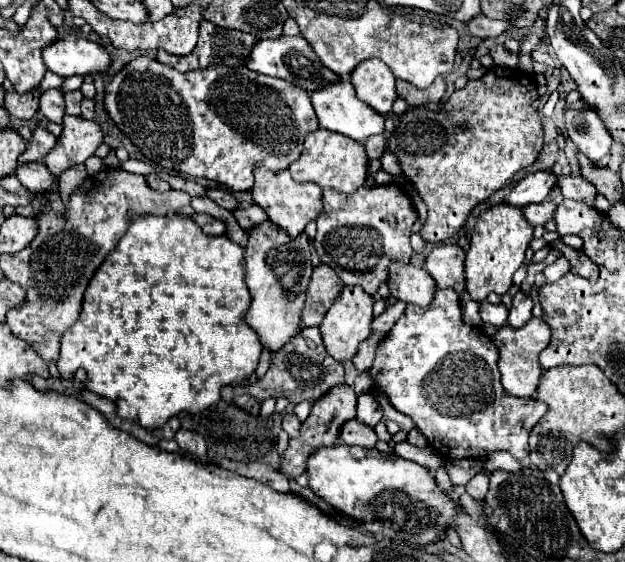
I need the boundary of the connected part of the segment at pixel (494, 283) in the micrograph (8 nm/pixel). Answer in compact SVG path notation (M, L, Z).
M497 204L477 216L471 244L465 256L465 288L475 302L483 302L489 292L503 296L511 284L515 270L525 262L525 250L533 238L533 228L519 208Z

